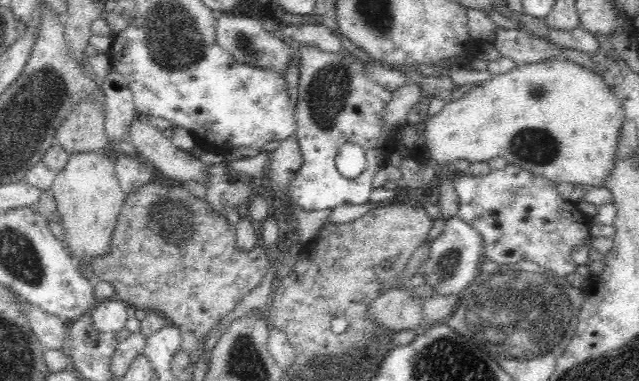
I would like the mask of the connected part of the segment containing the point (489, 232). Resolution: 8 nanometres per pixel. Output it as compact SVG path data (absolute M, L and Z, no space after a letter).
M507 164L502 170L491 170L486 176L471 176L461 173L453 180L455 192L459 197L459 210L454 218L472 226L482 237L482 256L498 264L512 264L520 260L530 260L548 268L558 276L565 277L575 272L577 264L572 258L574 247L582 244L589 237L590 218L578 211L575 202L565 200L550 180L533 174L519 164Z

